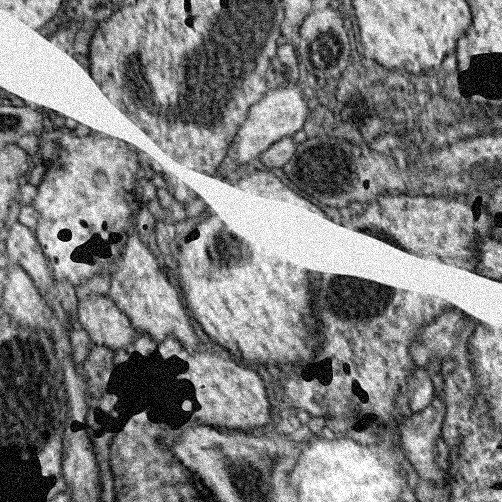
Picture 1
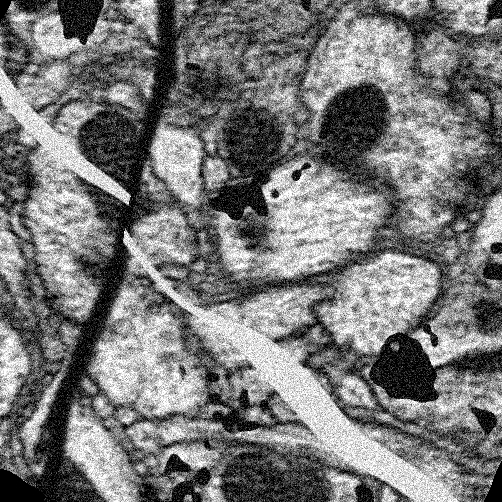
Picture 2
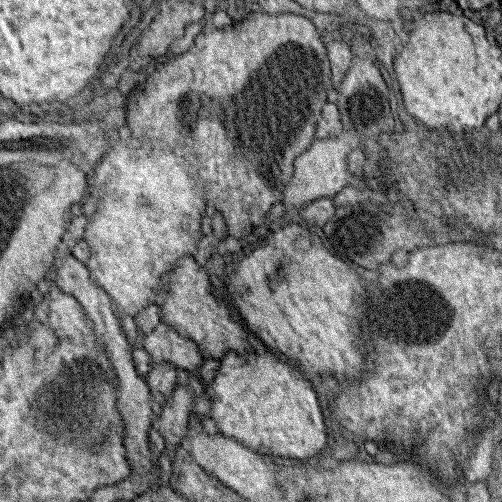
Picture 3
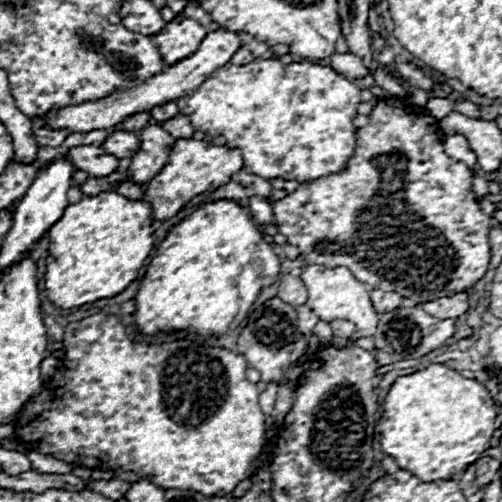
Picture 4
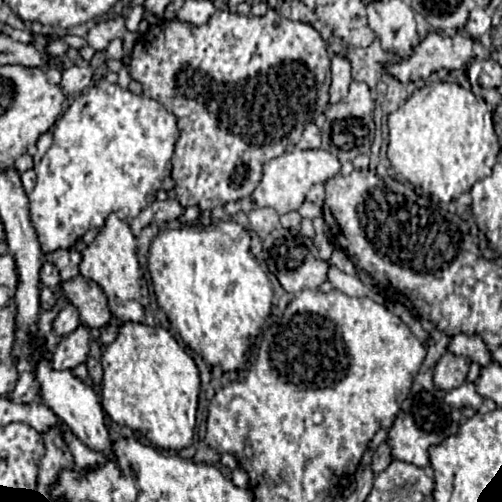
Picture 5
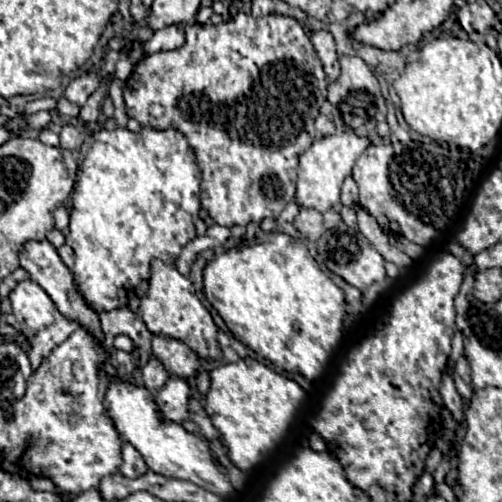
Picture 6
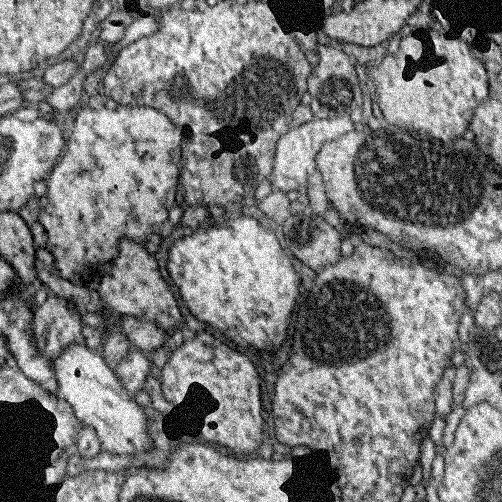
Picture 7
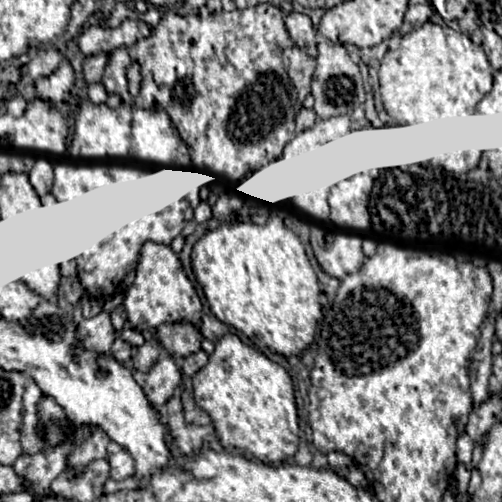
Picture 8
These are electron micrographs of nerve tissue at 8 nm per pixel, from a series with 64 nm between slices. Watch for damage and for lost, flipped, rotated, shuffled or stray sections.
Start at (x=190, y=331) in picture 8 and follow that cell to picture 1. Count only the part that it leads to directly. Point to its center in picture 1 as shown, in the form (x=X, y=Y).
(x=101, y=317)

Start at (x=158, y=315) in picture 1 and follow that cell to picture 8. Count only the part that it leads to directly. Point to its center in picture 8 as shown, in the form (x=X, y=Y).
(x=160, y=292)

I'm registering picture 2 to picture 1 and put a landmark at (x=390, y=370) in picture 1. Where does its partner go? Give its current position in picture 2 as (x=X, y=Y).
(x=440, y=123)

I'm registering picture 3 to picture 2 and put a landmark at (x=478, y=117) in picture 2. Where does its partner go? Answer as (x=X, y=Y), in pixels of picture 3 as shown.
(x=473, y=419)

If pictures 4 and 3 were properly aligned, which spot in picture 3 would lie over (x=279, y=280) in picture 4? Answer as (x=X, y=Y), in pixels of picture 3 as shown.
(x=305, y=224)

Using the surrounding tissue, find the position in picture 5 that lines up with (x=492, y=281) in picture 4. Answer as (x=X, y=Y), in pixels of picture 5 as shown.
(x=333, y=34)

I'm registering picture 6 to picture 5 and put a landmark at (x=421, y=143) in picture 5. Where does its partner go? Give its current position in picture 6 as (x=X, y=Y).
(x=435, y=101)

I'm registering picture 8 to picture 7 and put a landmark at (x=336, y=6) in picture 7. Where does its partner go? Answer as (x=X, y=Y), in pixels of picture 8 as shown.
(x=337, y=3)

